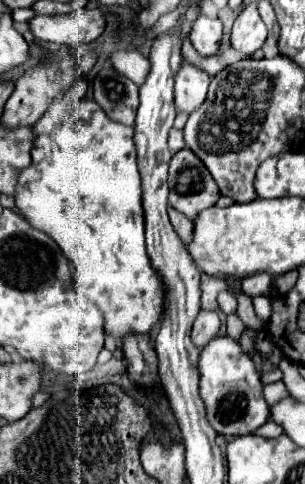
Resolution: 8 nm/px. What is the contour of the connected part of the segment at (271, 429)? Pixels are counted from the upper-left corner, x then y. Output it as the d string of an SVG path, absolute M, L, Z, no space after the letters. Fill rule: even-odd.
M268 421L261 426L255 434L264 438L277 438L283 433L283 428L273 421Z

